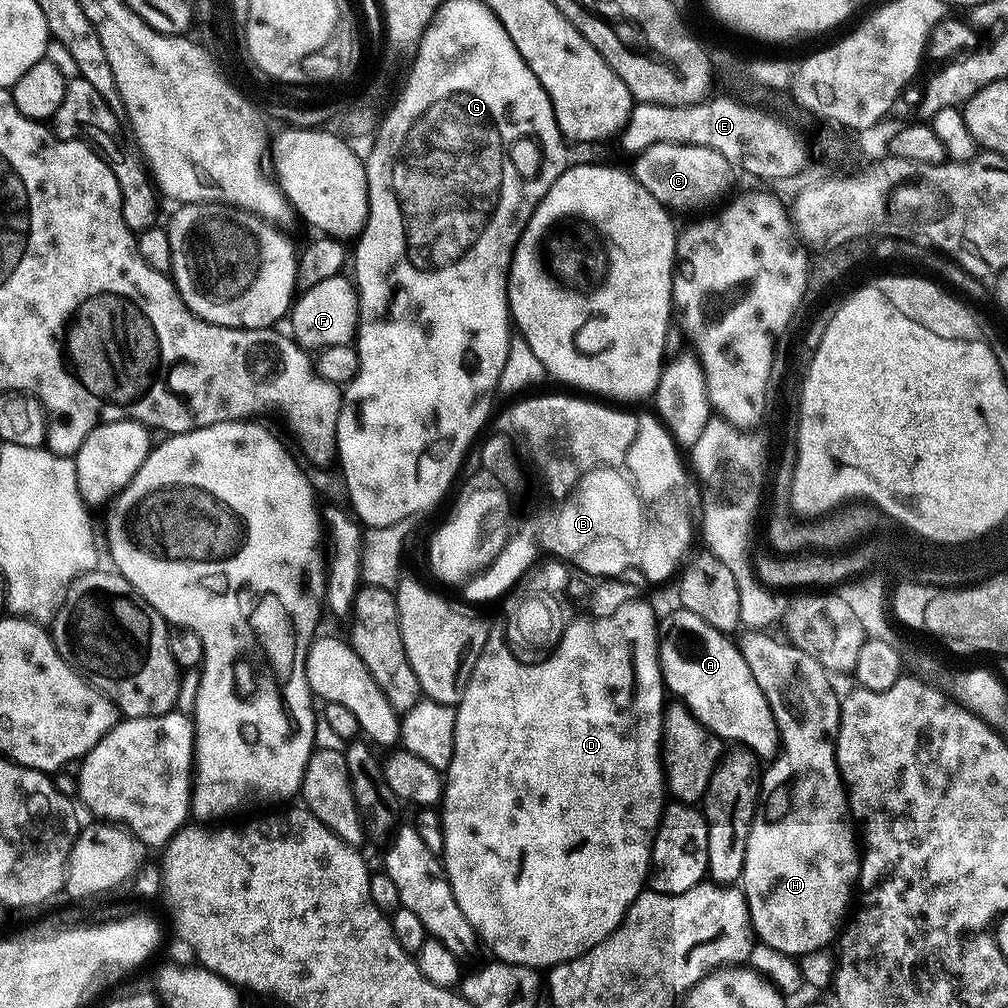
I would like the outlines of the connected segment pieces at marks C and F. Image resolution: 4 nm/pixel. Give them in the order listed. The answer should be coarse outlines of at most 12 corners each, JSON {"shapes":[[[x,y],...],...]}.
{"shapes":[[[658,143],[632,173],[671,211],[718,199],[731,165],[709,147]],[[341,274],[304,288],[290,309],[301,348],[355,341],[360,298]]]}

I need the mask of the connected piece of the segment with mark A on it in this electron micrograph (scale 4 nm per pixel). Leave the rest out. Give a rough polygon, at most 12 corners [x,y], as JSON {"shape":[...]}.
{"shape":[[677,607],[660,672],[699,724],[768,762],[780,731],[725,633]]}

